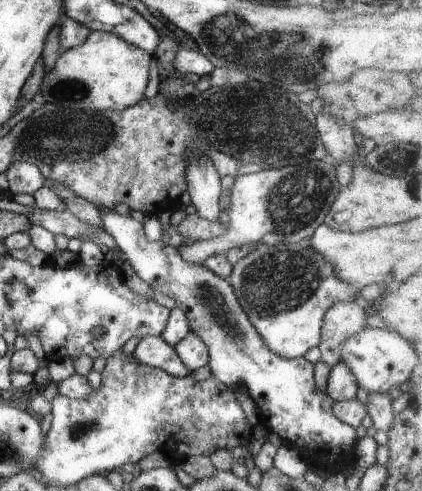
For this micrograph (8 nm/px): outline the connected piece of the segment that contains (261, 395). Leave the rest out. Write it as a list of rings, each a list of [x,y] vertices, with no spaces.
[[[96,205],[100,210],[103,218],[103,228],[104,230],[114,238],[116,245],[120,248],[123,253],[123,257],[127,263],[130,264],[130,267],[136,272],[136,275],[139,278],[142,278],[154,291],[162,293],[163,295],[169,296],[170,298],[176,301],[176,307],[180,308],[184,312],[185,318],[187,319],[190,331],[193,334],[196,334],[198,338],[201,339],[201,342],[204,342],[204,345],[207,347],[209,353],[209,362],[208,366],[212,371],[212,375],[219,381],[222,382],[228,389],[236,391],[245,391],[256,404],[257,410],[259,411],[259,418],[261,419],[262,426],[265,426],[267,429],[272,430],[275,434],[278,434],[286,444],[293,447],[295,450],[298,450],[301,455],[311,464],[315,462],[322,468],[330,470],[330,472],[341,473],[344,470],[350,469],[354,463],[354,452],[355,445],[358,440],[356,429],[342,423],[334,414],[333,414],[333,405],[335,404],[332,401],[332,398],[329,398],[327,394],[322,393],[315,384],[314,379],[314,370],[315,366],[312,365],[306,358],[299,357],[296,359],[284,359],[283,357],[278,357],[276,354],[273,354],[266,346],[265,343],[261,340],[260,334],[257,334],[257,331],[254,329],[252,324],[252,317],[246,315],[246,312],[242,309],[242,306],[239,304],[237,297],[235,296],[233,287],[229,284],[228,280],[219,278],[216,274],[212,272],[207,272],[204,270],[204,265],[190,265],[184,261],[184,258],[180,257],[180,254],[177,252],[177,248],[172,246],[167,246],[162,241],[150,241],[145,234],[144,226],[138,220],[132,218],[132,216],[121,216],[118,212],[106,211],[103,210],[99,205]]]

